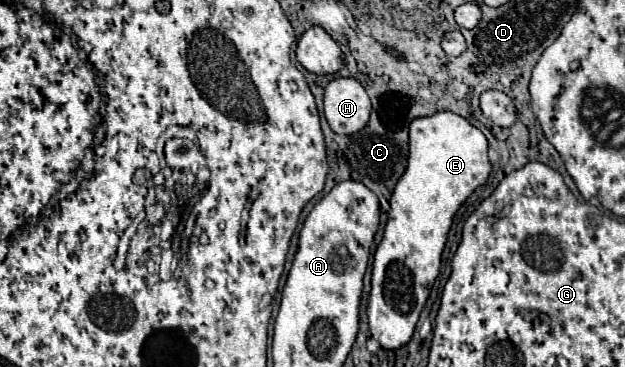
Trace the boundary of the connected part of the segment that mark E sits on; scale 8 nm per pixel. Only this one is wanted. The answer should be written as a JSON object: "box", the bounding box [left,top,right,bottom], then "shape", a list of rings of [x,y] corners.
{"box":[368,111,492,349],"shape":[[[442,111],[430,117],[414,119],[410,123],[408,167],[392,193],[386,231],[374,253],[374,263],[372,263],[372,291],[368,301],[368,319],[370,319],[372,337],[378,339],[384,349],[400,349],[412,339],[420,311],[430,295],[434,279],[438,277],[440,257],[454,215],[460,209],[460,205],[474,193],[474,189],[484,185],[490,177],[492,165],[488,161],[486,151],[488,151],[488,141],[484,133],[456,113]]]}

